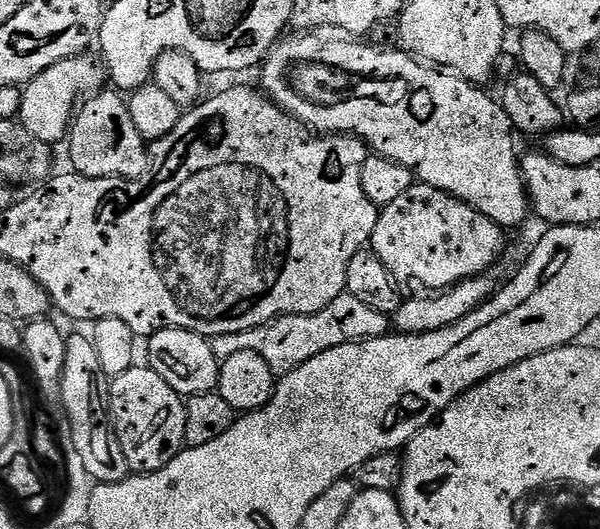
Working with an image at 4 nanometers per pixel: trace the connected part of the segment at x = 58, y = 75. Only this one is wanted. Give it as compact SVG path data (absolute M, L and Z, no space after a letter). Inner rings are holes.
M83 54L68 58L64 62L56 62L56 66L48 66L44 74L40 74L25 85L20 122L24 130L32 134L32 138L51 146L57 145L57 140L67 139L80 101L87 94L93 94L103 87L104 68L97 59L95 60L90 57L90 54Z

